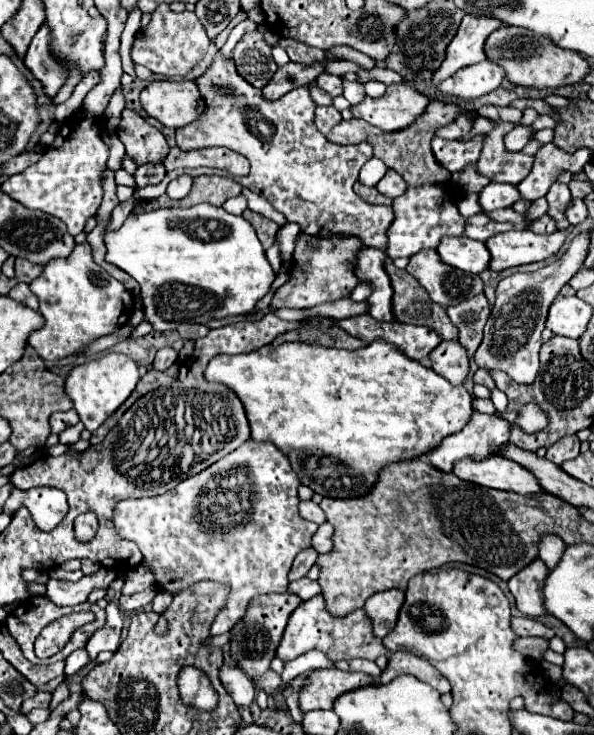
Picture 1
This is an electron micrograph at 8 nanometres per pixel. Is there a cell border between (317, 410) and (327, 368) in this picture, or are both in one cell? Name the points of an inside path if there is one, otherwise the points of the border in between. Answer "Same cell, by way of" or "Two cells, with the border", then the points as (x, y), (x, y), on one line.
Same cell, by way of (318, 389)

